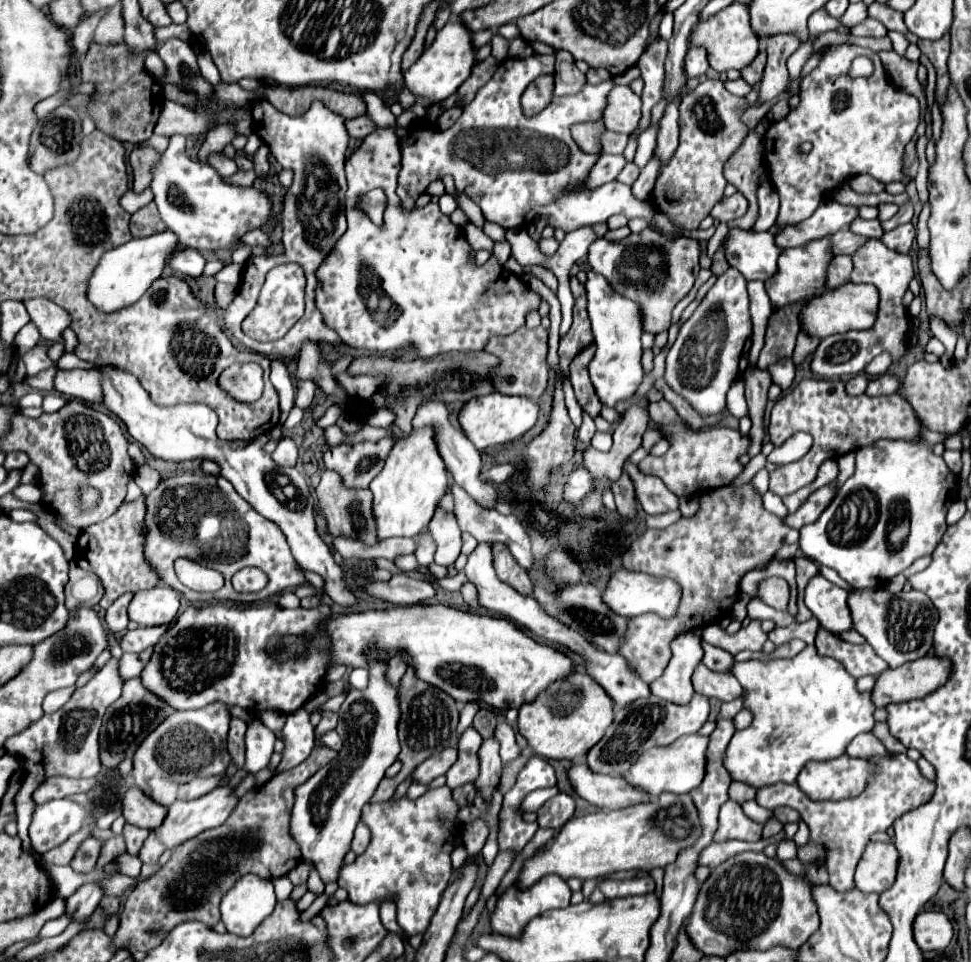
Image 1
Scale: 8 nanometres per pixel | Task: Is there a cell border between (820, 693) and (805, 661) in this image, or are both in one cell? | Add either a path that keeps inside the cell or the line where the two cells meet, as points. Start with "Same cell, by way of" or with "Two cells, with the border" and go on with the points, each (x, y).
Same cell, by way of (810, 679)

